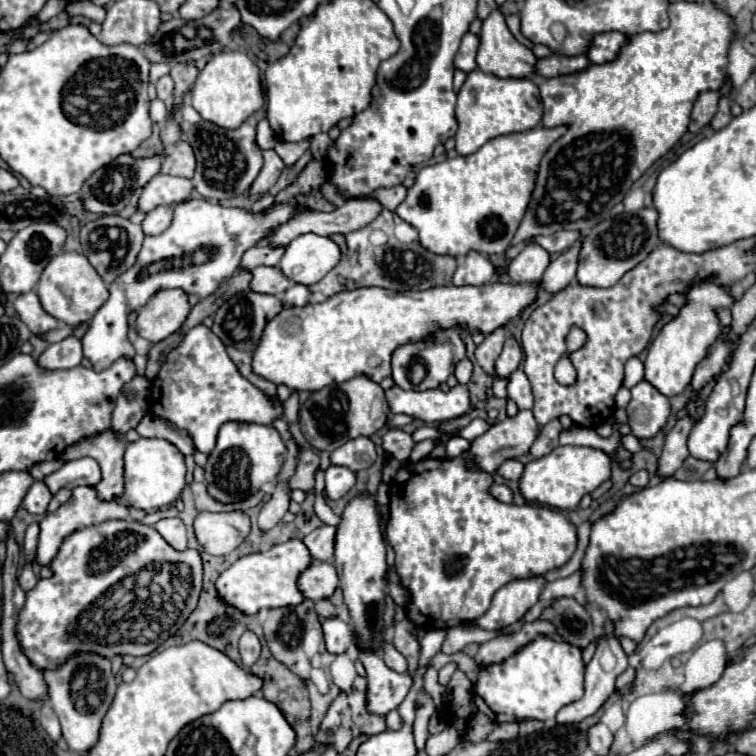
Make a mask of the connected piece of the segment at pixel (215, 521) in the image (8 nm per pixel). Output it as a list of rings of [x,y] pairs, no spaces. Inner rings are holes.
[[[201,511],[195,517],[195,535],[203,549],[211,555],[229,555],[249,535],[251,521],[243,511],[209,513]]]

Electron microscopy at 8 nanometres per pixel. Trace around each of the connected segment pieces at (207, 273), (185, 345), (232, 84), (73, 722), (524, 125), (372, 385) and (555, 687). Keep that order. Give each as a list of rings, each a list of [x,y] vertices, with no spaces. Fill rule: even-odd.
[[[189,199],[175,205],[169,229],[157,237],[145,237],[135,265],[121,273],[109,285],[109,299],[89,319],[89,327],[81,337],[83,357],[91,361],[95,371],[103,371],[123,357],[133,359],[135,349],[127,339],[129,313],[143,307],[151,295],[167,287],[181,287],[183,291],[193,293],[197,297],[207,297],[207,293],[215,293],[219,281],[231,277],[231,273],[239,269],[241,255],[261,237],[265,237],[271,227],[287,223],[291,217],[295,217],[295,213],[299,213],[297,203],[281,203],[257,215],[247,213],[245,209],[211,205],[203,199]],[[197,251],[205,251],[203,263],[193,261]]]
[[[197,325],[165,357],[159,375],[153,381],[151,411],[185,429],[193,437],[197,451],[209,455],[223,423],[241,421],[269,425],[275,417],[283,415],[283,405],[279,401],[273,403],[261,389],[251,385],[235,369],[235,363],[227,357],[219,337],[215,337],[209,327]]]
[[[223,51],[211,57],[211,61],[199,71],[193,91],[191,105],[199,111],[205,121],[223,125],[225,129],[239,127],[249,115],[263,107],[263,89],[259,67],[247,53],[241,51]]]
[[[83,651],[69,657],[57,669],[45,669],[43,679],[47,685],[47,701],[51,703],[55,715],[61,721],[61,731],[69,749],[85,753],[99,739],[99,725],[103,713],[107,713],[115,697],[117,683],[111,673],[111,659],[91,651]]]
[[[475,69],[467,75],[465,85],[457,95],[459,129],[455,135],[455,151],[459,155],[471,155],[493,137],[537,127],[541,123],[541,117],[543,103],[539,97],[537,83],[533,79],[501,79],[497,75]]]
[[[359,375],[343,381],[341,385],[329,385],[313,391],[299,409],[299,425],[311,447],[331,453],[351,439],[369,437],[379,431],[387,421],[387,413],[389,405],[385,399],[385,389],[367,375]]]
[[[539,635],[537,639],[521,647],[517,653],[513,653],[505,661],[479,667],[479,677],[473,685],[473,705],[477,713],[487,715],[493,723],[525,721],[525,719],[551,721],[563,705],[583,697],[583,675],[585,675],[585,663],[583,663],[579,647],[553,641],[547,635]]]

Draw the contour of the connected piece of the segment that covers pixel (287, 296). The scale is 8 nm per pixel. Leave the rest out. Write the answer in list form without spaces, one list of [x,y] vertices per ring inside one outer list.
[[[291,285],[283,295],[281,295],[281,301],[283,301],[283,307],[301,307],[301,305],[307,305],[307,299],[309,299],[309,289],[305,285]]]

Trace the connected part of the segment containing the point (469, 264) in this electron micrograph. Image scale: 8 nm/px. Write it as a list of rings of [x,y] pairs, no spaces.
[[[471,251],[459,261],[453,273],[453,285],[485,285],[493,281],[493,277],[495,277],[493,263],[481,253]]]

